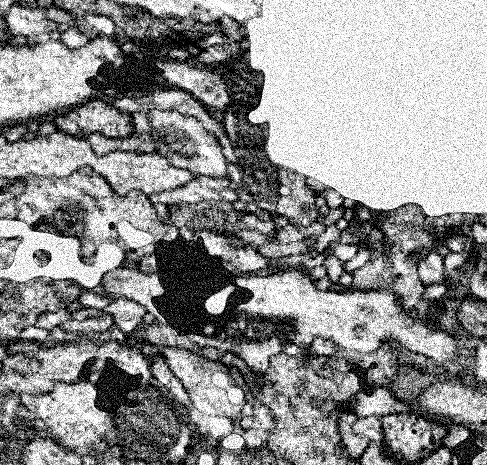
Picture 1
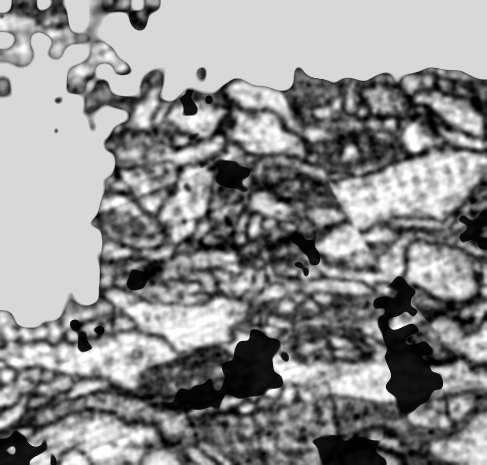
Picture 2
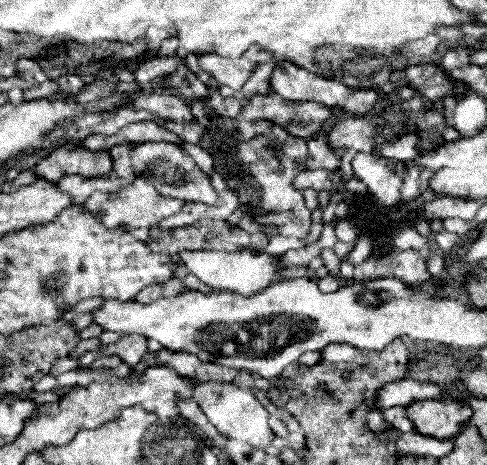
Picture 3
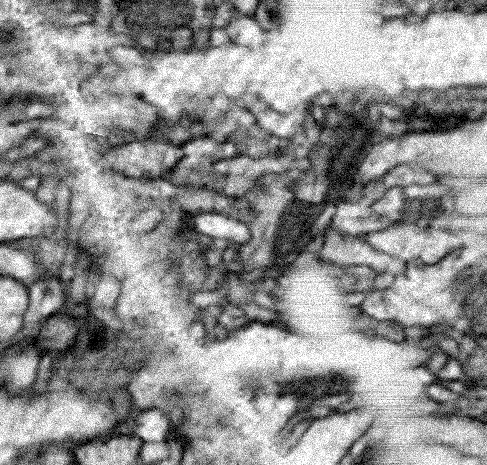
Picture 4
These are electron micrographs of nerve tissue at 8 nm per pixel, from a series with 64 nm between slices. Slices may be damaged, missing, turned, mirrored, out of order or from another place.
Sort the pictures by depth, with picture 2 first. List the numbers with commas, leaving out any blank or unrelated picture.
2, 3, 1, 4

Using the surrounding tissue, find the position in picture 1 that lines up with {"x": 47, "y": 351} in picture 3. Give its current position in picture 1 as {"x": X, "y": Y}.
{"x": 39, "y": 301}

